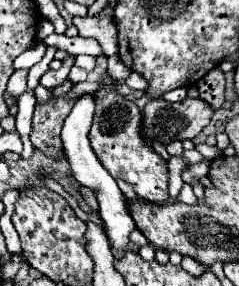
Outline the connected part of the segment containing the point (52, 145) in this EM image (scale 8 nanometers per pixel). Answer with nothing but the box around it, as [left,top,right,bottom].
[31,81,75,157]

